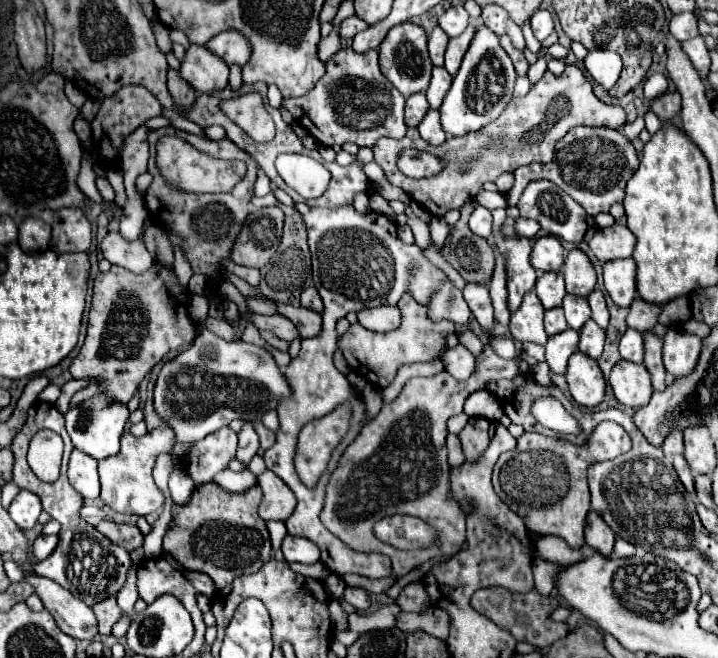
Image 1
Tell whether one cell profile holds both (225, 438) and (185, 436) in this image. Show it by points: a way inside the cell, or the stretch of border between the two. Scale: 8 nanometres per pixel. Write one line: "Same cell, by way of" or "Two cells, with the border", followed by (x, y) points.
Two cells, with the border (190, 476), (184, 471), (181, 464), (183, 454), (187, 453), (193, 442), (198, 442), (204, 439), (206, 435), (210, 435), (210, 433), (228, 426)

